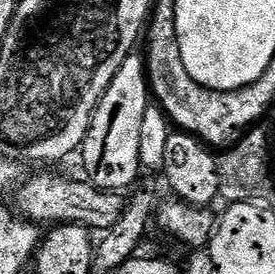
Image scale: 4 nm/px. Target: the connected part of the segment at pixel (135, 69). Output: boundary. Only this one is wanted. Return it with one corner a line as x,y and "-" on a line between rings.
132,55
125,59
125,63
113,75
113,83
105,91
100,99
99,105
92,115
91,125
88,128
87,137
84,139
81,148
83,165
87,168
86,180
96,185
98,189
109,189
112,191
124,191
141,174
141,119
145,119
145,111
149,104
149,73
145,68
145,61
142,56

